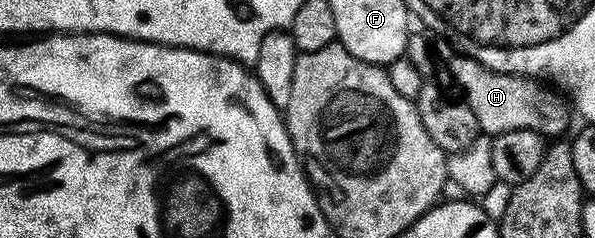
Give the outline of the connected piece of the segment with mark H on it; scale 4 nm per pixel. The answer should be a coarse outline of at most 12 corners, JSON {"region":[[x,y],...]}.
{"region":[[474,56],[449,76],[482,133],[564,137],[571,104],[531,76]]}

